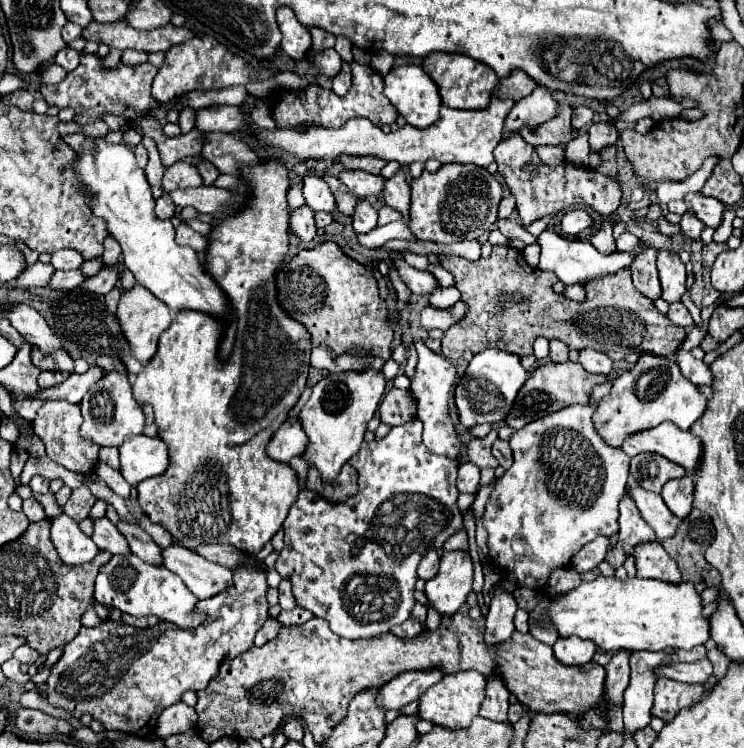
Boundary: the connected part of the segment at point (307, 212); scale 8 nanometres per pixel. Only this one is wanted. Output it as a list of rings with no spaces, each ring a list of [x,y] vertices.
[[[303,205],[295,211],[291,211],[291,223],[289,227],[295,231],[295,235],[303,241],[303,243],[311,243],[317,235],[317,227],[315,227],[315,217],[313,217],[313,209],[309,209],[309,205]]]

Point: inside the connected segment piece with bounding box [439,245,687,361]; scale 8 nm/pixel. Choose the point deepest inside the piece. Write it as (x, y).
(510, 304)

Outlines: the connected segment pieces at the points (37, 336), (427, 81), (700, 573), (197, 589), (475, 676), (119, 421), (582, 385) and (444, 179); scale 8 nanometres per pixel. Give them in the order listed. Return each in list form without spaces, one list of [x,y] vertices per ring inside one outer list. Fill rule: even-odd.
[[[15,303],[7,317],[11,325],[25,337],[25,341],[33,347],[37,345],[41,353],[55,353],[57,349],[63,349],[63,341],[57,337],[57,333],[53,333],[47,321],[33,307]]]
[[[419,65],[391,69],[385,75],[385,95],[413,127],[425,129],[439,119],[441,97],[435,81]]]
[[[693,509],[689,517],[677,529],[677,535],[663,541],[661,545],[679,565],[683,581],[695,583],[697,591],[701,593],[705,587],[721,585],[719,571],[705,573],[705,549],[713,541],[713,525],[707,513]]]
[[[179,543],[163,549],[163,561],[165,567],[179,575],[199,599],[209,599],[217,593],[223,593],[233,579],[231,569],[205,561],[201,555],[185,549]]]
[[[457,671],[453,675],[445,675],[439,683],[429,687],[419,697],[419,717],[449,729],[469,727],[473,717],[479,715],[481,701],[485,699],[485,685],[487,685],[487,677],[477,671]]]
[[[111,371],[101,381],[89,389],[85,399],[81,401],[81,413],[83,413],[83,425],[81,435],[101,447],[119,447],[127,437],[141,435],[145,429],[145,415],[141,411],[141,405],[133,399],[131,385],[125,373]]]
[[[567,361],[567,363],[545,363],[545,365],[539,365],[531,375],[529,379],[525,381],[525,385],[521,387],[519,395],[517,395],[517,401],[513,405],[513,409],[509,411],[509,417],[505,419],[507,425],[511,425],[513,429],[521,429],[523,425],[535,421],[535,419],[541,419],[549,413],[555,413],[557,409],[565,409],[569,405],[591,405],[591,389],[599,383],[605,383],[607,381],[607,375],[595,375],[595,373],[587,373],[583,369],[581,363],[573,363],[573,361]]]
[[[449,163],[441,165],[437,173],[423,171],[419,179],[411,179],[411,219],[409,229],[421,241],[455,243],[465,239],[479,239],[491,231],[497,221],[497,209],[503,199],[501,183],[477,165]]]

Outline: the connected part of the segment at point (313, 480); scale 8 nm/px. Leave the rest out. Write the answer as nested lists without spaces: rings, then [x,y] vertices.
[[[347,463],[337,481],[333,481],[333,485],[329,483],[323,483],[317,469],[311,469],[309,467],[309,475],[307,475],[307,489],[309,491],[315,491],[319,497],[323,497],[325,501],[331,501],[331,503],[343,503],[347,501],[349,497],[355,497],[357,495],[357,471]]]

